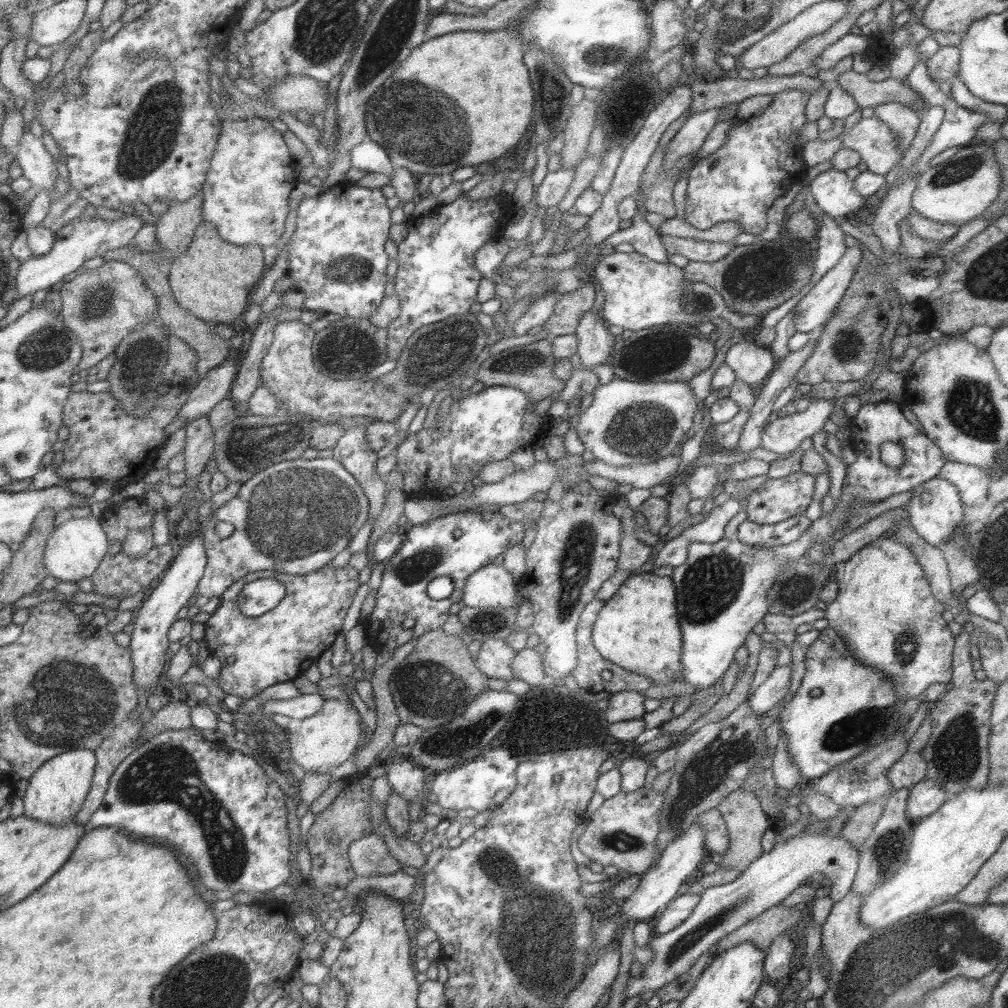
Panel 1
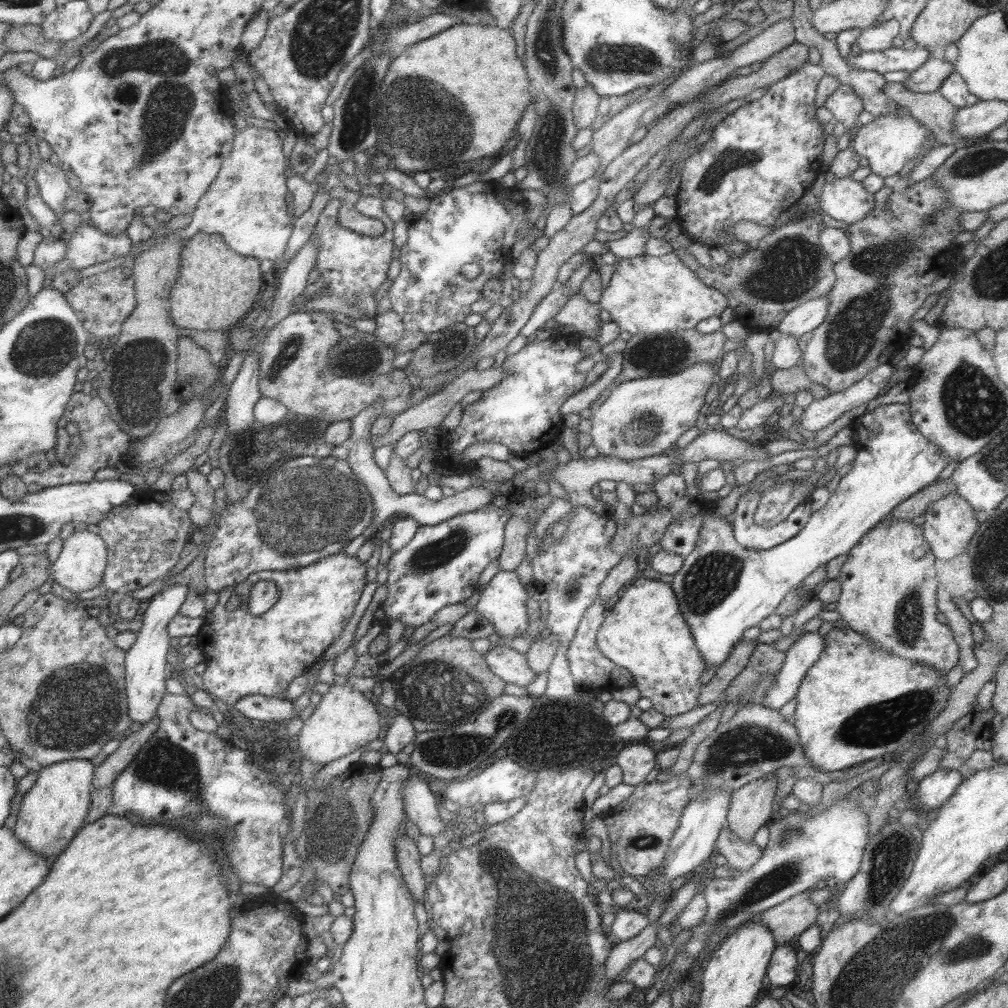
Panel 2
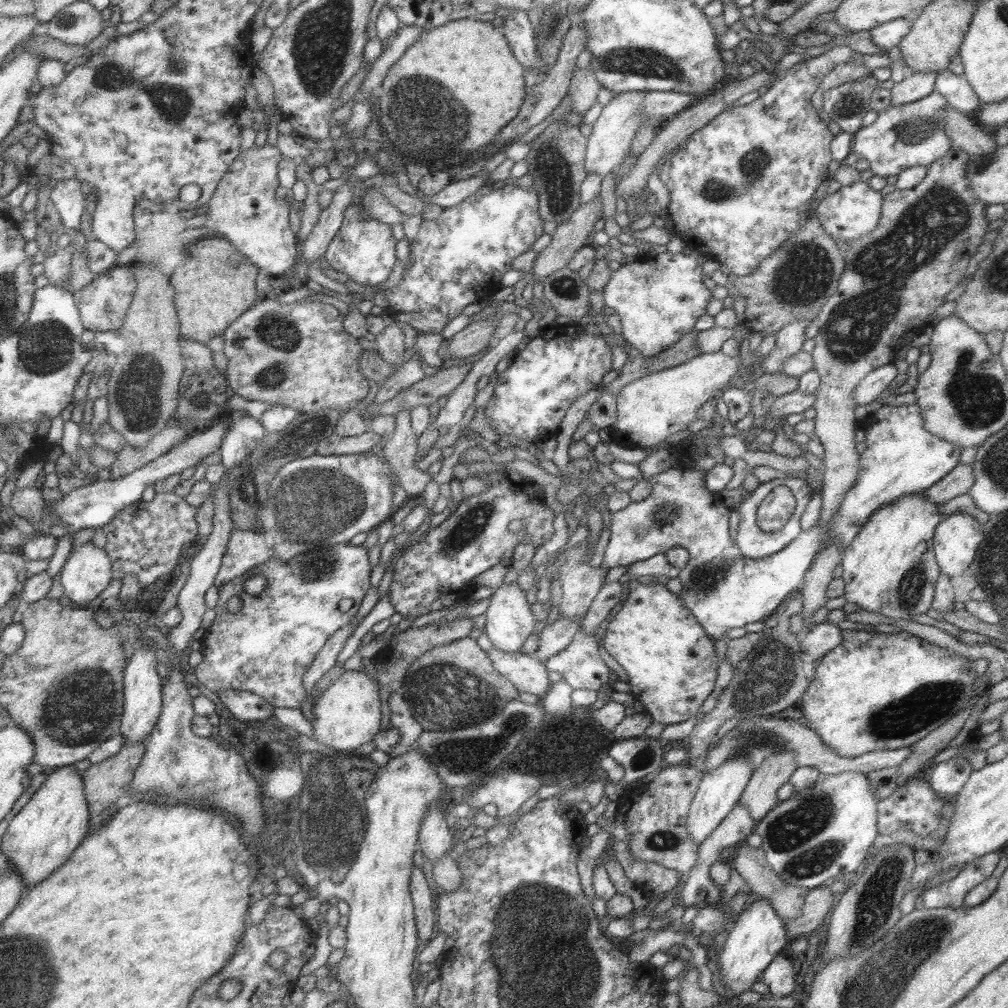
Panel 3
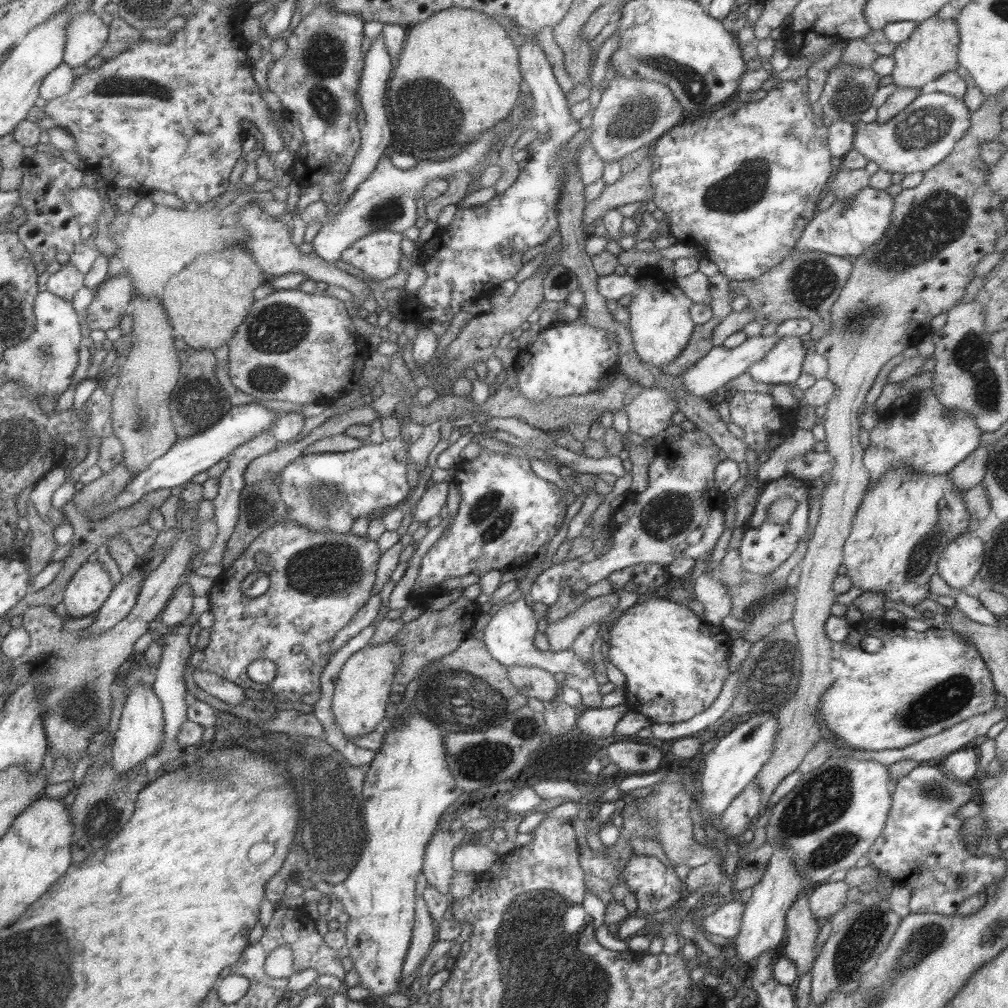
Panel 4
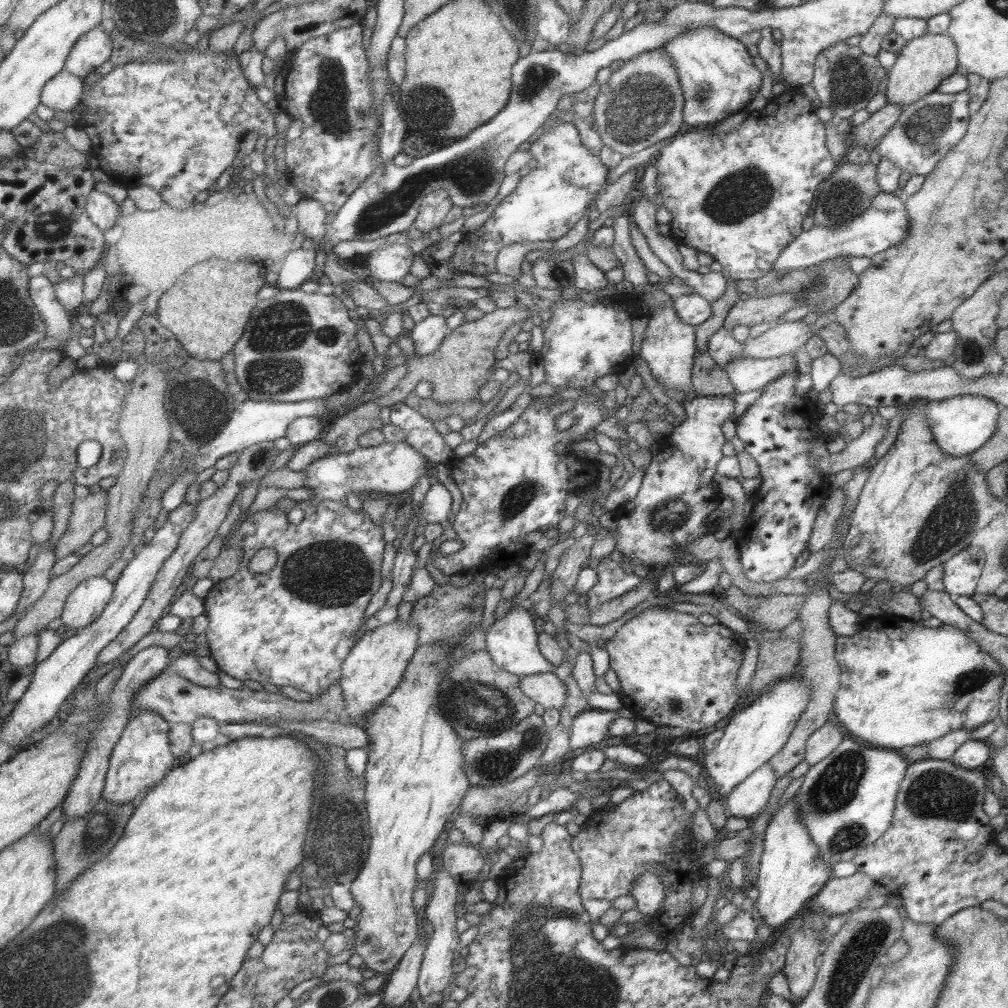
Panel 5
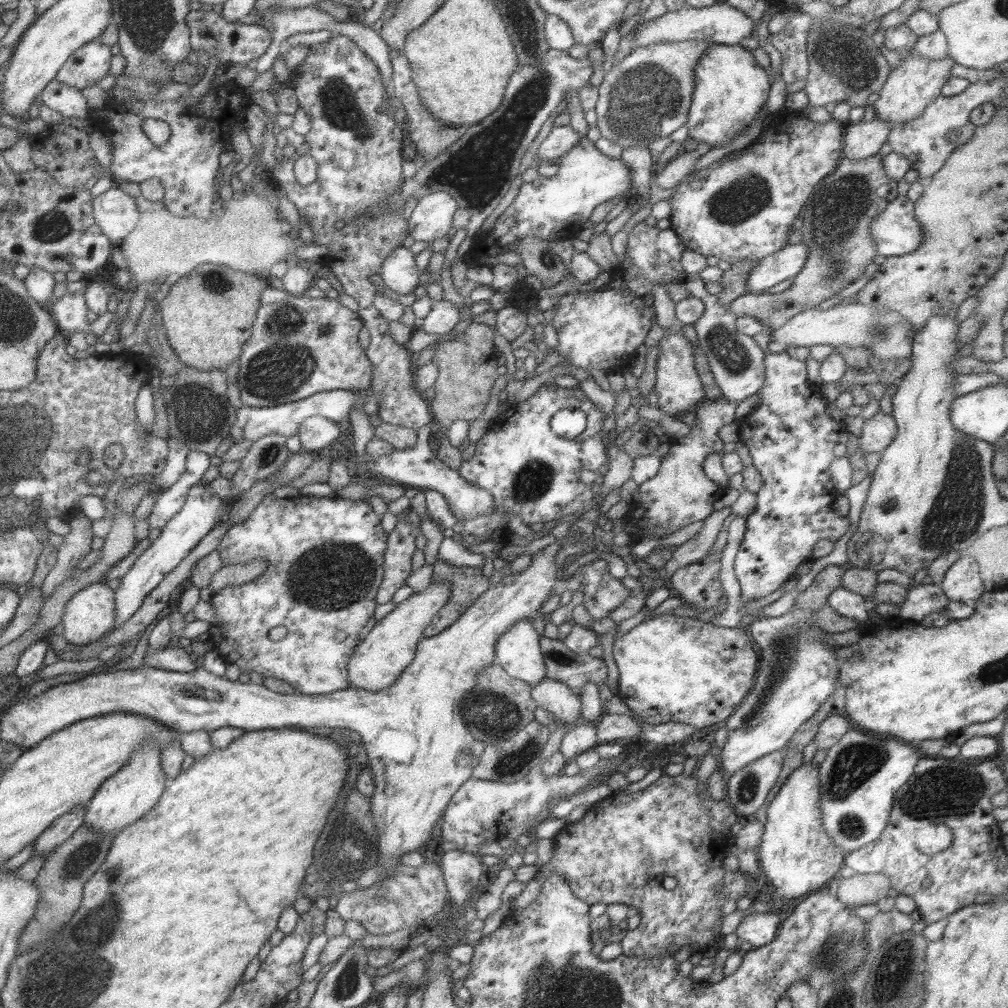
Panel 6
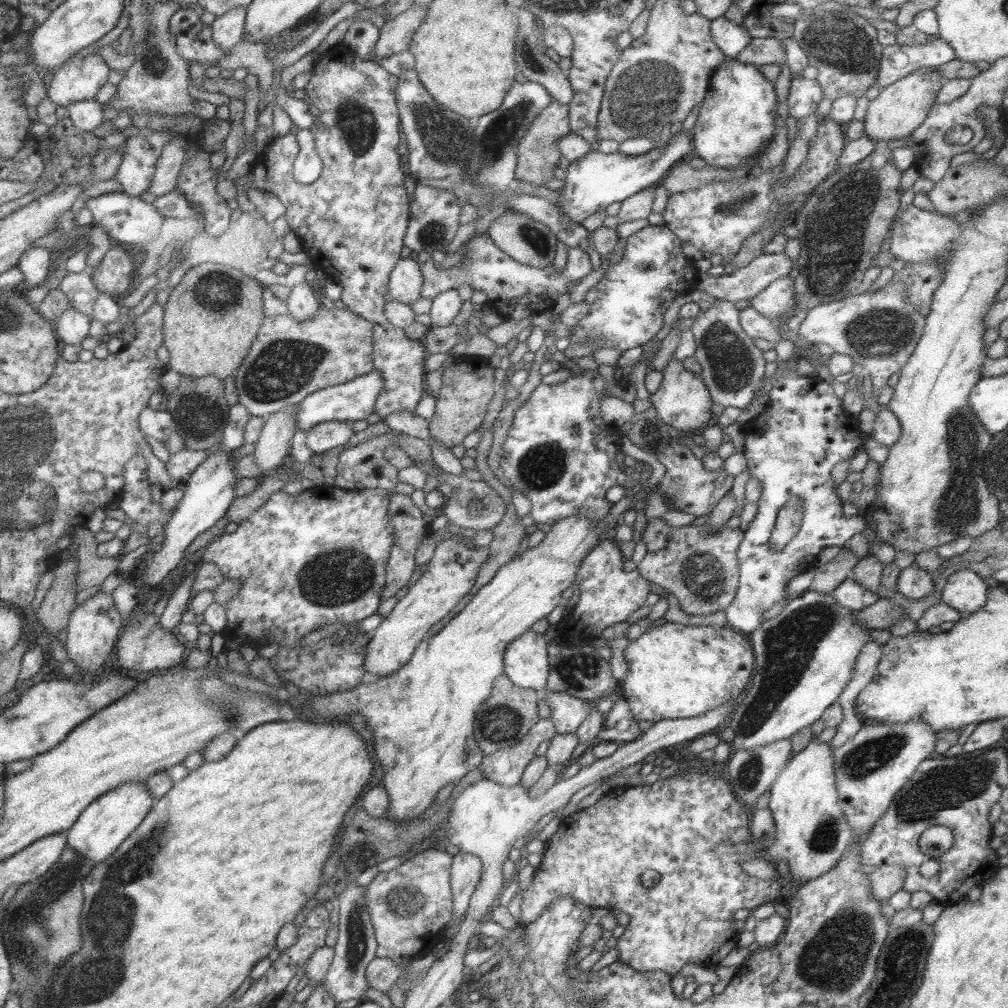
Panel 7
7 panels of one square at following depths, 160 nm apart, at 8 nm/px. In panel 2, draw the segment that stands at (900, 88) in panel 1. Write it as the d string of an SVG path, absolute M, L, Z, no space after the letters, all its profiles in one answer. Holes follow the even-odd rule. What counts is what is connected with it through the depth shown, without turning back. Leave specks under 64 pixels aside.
M886 82L881 92L927 128L939 145L953 144L957 148L967 146L967 139L955 138L951 130L956 107L938 92L914 94L899 82Z

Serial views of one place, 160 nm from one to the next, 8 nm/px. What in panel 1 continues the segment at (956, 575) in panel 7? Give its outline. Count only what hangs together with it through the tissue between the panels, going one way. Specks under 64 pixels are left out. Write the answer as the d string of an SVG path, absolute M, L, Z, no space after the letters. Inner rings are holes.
M934 476L912 489L912 495L903 507L908 508L907 521L915 533L931 546L941 548L953 535L953 528L964 520L963 503L955 486L948 480Z

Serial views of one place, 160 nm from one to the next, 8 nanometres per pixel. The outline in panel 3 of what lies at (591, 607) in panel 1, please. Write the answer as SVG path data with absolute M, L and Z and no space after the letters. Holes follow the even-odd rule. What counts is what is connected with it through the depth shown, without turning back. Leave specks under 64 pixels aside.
M579 630L574 634L571 642L562 649L561 652L549 656L544 666L547 671L559 673L561 678L563 678L563 681L575 690L577 690L577 688L583 688L598 691L601 684L608 682L610 670L605 666L603 660L601 660L599 656L597 641L595 640L594 635L585 634L582 630Z

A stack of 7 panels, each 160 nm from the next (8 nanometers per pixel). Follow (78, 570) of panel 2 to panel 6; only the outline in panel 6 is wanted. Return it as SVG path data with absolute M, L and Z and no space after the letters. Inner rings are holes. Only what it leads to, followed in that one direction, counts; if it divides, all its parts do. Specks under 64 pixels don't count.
M103 581L92 583L79 590L65 604L62 636L71 645L82 646L99 640L114 626L113 611L115 611L114 590L110 590Z

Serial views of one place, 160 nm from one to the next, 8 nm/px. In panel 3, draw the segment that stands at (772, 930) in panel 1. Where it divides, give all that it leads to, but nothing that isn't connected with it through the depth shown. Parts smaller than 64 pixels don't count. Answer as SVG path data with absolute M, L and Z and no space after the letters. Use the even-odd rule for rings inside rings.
M815 887L808 889L800 910L800 916L785 922L786 937L789 942L797 940L801 936L808 936L815 931L829 908L834 905L836 897L829 887Z

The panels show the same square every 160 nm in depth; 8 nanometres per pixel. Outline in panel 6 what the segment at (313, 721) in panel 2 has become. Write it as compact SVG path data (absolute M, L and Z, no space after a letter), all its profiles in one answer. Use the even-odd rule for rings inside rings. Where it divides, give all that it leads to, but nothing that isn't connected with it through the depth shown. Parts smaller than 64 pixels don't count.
M431 581L425 590L411 594L395 605L389 614L373 620L372 629L356 645L347 662L347 682L350 686L375 692L395 682L399 674L411 664L425 627L449 599L449 589L449 581Z

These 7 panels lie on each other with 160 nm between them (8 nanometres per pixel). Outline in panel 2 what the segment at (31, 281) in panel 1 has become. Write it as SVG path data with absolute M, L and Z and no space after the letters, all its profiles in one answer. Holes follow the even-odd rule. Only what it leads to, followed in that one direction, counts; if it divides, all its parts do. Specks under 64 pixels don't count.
M81 224L69 235L63 231L61 239L66 244L65 256L62 256L55 266L44 270L45 278L53 278L54 274L67 268L81 270L111 258L127 255L134 245L125 232L111 236L86 224Z

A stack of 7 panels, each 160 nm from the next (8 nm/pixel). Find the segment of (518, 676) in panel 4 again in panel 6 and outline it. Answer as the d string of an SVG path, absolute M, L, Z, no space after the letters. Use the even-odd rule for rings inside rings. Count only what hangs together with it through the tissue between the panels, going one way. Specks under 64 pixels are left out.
M548 677L531 688L531 698L536 706L551 712L555 722L576 724L580 721L581 701L578 692Z

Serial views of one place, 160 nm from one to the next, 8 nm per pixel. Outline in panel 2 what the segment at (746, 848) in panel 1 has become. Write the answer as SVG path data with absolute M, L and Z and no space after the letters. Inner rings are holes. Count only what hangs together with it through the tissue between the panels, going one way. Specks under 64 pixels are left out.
M771 773L760 776L732 791L726 824L741 840L753 840L753 834L771 820L776 780Z

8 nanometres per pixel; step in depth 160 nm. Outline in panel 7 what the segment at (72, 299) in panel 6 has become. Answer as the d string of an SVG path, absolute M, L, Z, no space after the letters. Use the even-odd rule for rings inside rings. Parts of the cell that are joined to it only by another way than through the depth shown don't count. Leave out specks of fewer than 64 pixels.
M70 306L53 323L60 345L78 345L88 336L90 320Z

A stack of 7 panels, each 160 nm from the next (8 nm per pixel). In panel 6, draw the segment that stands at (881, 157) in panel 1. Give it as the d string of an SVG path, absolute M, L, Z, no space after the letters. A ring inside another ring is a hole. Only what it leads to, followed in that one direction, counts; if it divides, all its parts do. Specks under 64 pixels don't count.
M1001 76L1001 78L991 80L991 82L970 83L967 89L954 96L940 95L925 107L919 117L907 123L893 125L887 142L892 151L907 158L910 168L917 171L919 180L926 182L932 174L936 173L936 170L943 166L946 158L952 150L955 150L955 147L969 142L975 135L975 125L969 122L969 113L973 111L973 108L977 108L985 102L995 103L1001 97L999 93L1005 89L1005 83L1007 83L1007 78ZM952 130L958 131L959 137L955 141L947 141L944 136Z

